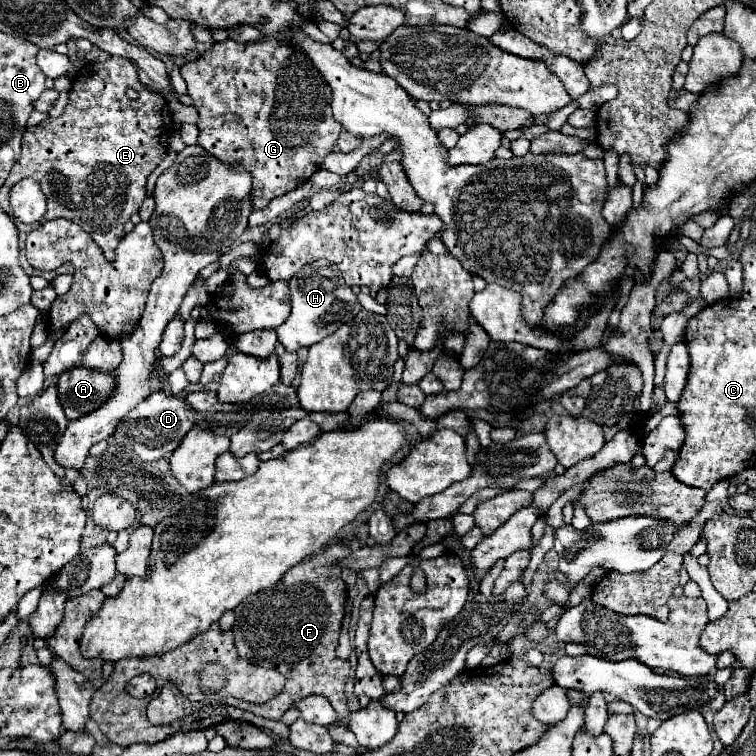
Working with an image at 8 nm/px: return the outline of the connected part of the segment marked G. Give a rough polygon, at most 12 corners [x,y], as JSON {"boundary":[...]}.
{"boundary":[[285,35],[181,65],[199,145],[253,207],[333,151],[331,87]]}

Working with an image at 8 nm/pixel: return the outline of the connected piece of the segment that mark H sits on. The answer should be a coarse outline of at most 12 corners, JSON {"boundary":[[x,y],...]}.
{"boundary":[[325,259],[289,279],[291,315],[275,329],[297,351],[361,311]]}

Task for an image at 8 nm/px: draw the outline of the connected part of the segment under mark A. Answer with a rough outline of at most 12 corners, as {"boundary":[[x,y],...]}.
{"boundary":[[117,369],[59,375],[65,413],[95,411],[113,395]]}

